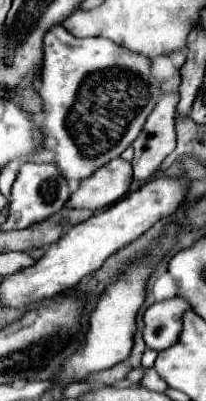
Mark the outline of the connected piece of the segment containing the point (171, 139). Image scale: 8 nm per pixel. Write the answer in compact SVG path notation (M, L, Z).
M164 95L156 109L150 113L144 123L142 133L132 143L134 147L134 183L144 185L150 181L160 163L174 151L176 147L176 131L174 131L174 111L176 111L178 95Z

